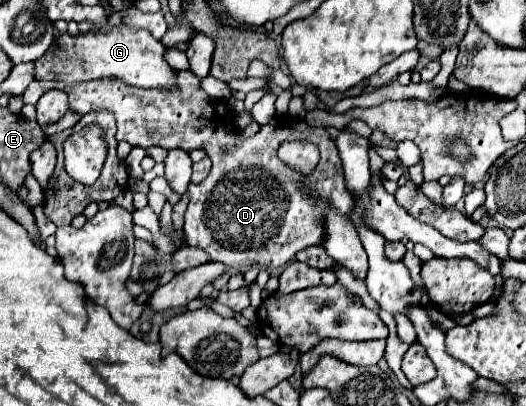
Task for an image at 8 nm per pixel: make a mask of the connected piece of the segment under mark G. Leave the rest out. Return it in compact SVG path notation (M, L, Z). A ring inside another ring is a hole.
M117 24L111 32L99 34L59 34L53 46L35 60L35 80L59 80L65 84L87 82L97 78L121 78L123 82L139 88L171 88L175 84L175 70L163 58L165 46L151 36L149 30Z

